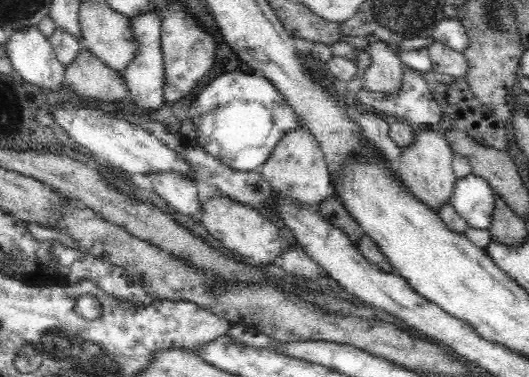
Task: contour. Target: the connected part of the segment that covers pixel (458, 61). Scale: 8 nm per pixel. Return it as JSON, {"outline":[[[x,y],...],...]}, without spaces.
{"outline":[[[433,41],[427,49],[431,53],[433,71],[437,71],[441,75],[449,75],[449,77],[461,77],[461,79],[467,77],[469,63],[463,57],[463,53],[453,51],[451,47],[447,47],[447,45],[439,43],[439,41]]]}

